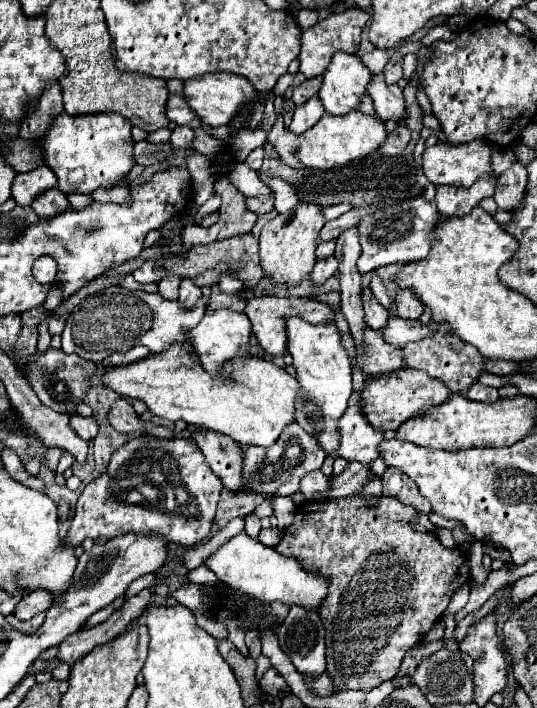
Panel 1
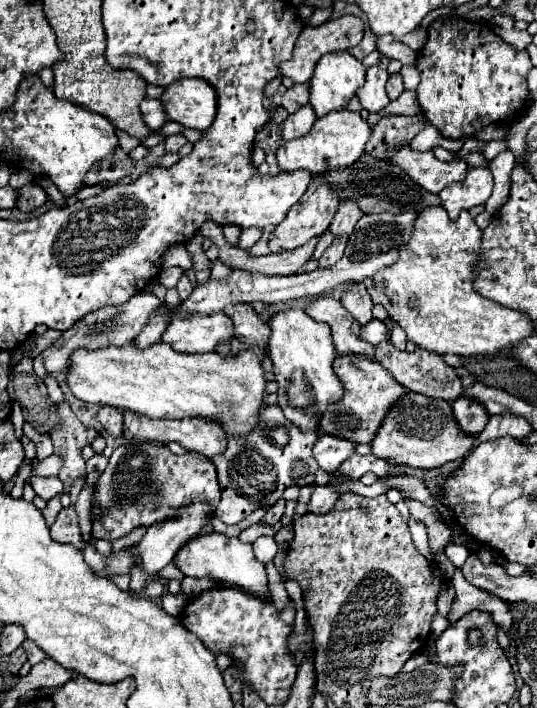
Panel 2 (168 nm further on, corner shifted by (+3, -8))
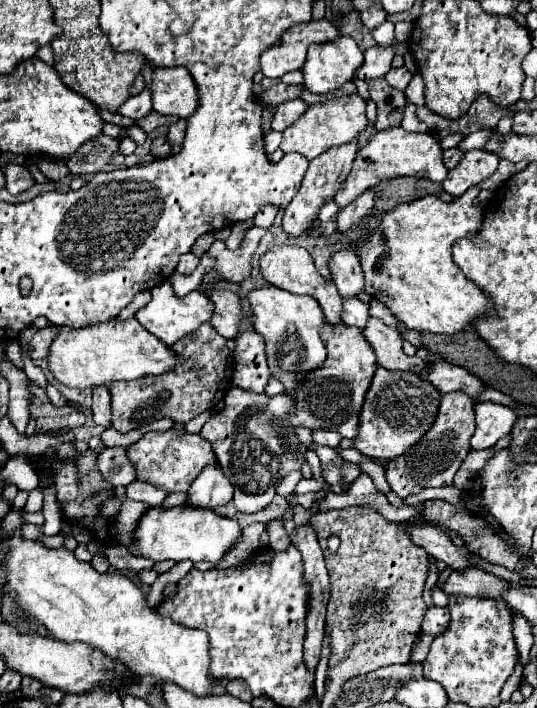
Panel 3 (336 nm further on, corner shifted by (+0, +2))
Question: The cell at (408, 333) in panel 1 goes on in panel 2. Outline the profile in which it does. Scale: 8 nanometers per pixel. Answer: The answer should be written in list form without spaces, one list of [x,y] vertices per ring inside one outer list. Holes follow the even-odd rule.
[[[372,318],[368,324],[364,324],[360,328],[360,338],[370,344],[378,344],[380,340],[390,340],[390,334],[388,334],[388,328],[382,320]]]

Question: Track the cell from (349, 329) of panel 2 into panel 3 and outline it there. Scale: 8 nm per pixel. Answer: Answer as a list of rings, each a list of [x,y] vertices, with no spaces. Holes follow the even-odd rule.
[[[275,246],[271,248],[269,252],[265,252],[259,260],[259,268],[261,268],[261,274],[263,278],[281,288],[281,290],[287,290],[291,294],[303,294],[303,296],[313,296],[319,306],[323,308],[325,312],[325,320],[333,326],[339,326],[343,324],[341,316],[343,316],[343,298],[341,294],[335,290],[335,284],[331,280],[325,280],[317,268],[313,266],[313,258],[309,256],[309,252],[301,246]]]

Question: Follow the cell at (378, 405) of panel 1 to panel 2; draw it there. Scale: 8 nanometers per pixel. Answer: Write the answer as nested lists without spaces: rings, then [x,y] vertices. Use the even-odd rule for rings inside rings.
[[[336,356],[334,370],[344,386],[344,396],[322,412],[320,430],[322,434],[338,436],[356,444],[368,444],[376,434],[376,428],[380,428],[380,420],[384,420],[388,404],[392,404],[392,400],[398,400],[406,388],[402,384],[396,384],[392,376],[388,376],[384,368],[380,368],[380,364],[368,356]]]

